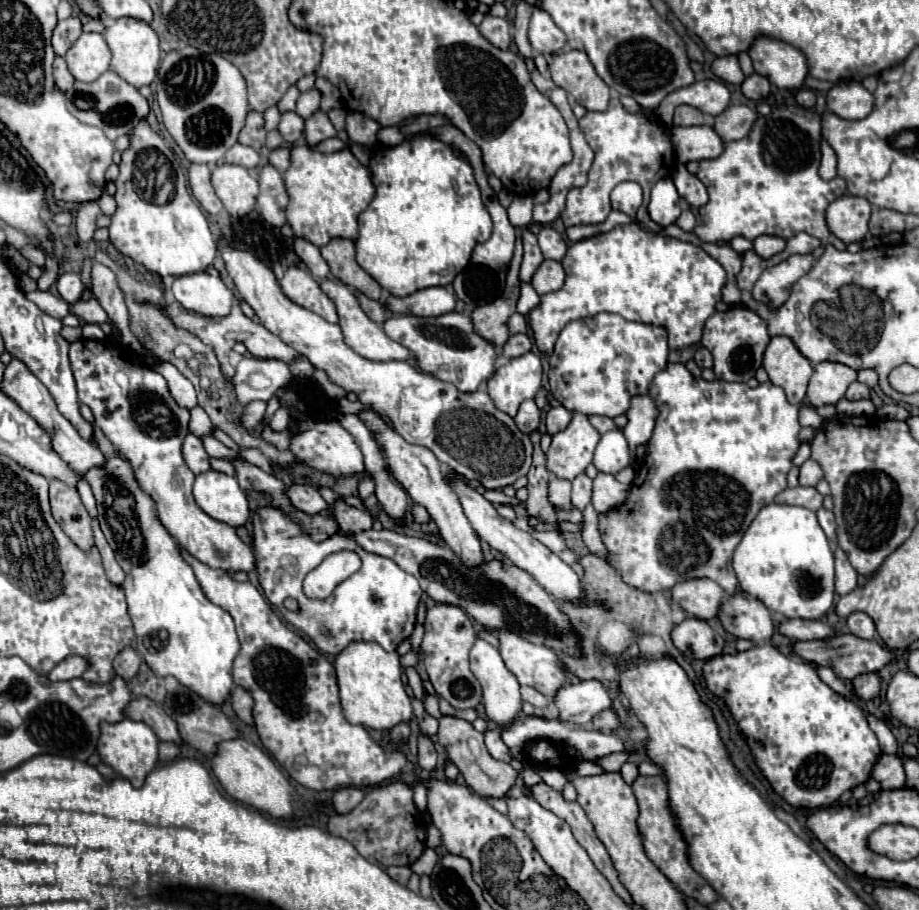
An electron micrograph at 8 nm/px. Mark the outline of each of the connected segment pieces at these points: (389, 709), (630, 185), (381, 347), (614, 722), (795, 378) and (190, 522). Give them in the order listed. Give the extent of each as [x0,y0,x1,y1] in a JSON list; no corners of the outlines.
[[334,642,414,730],[610,182,643,218],[320,278,410,360],[594,710,620,732],[764,336,812,404],[70,338,254,572]]

